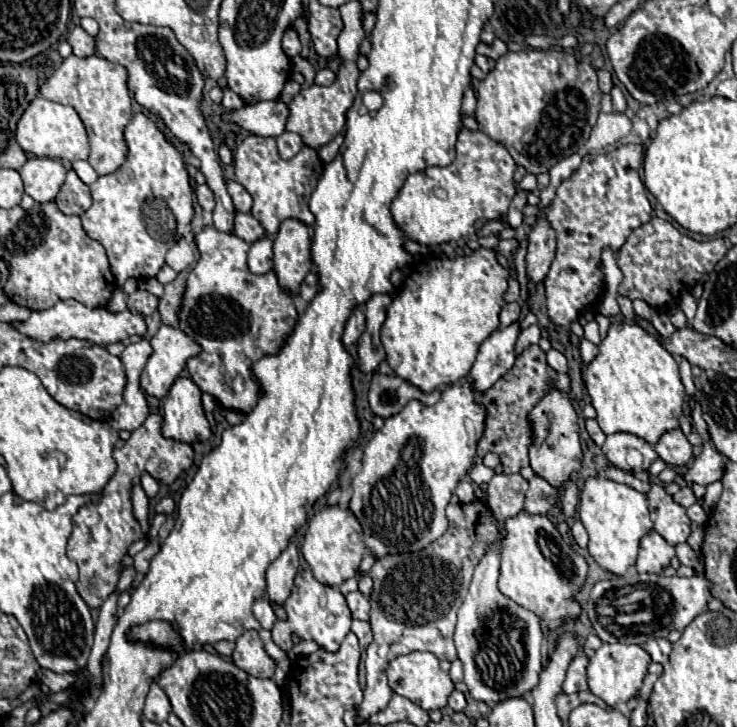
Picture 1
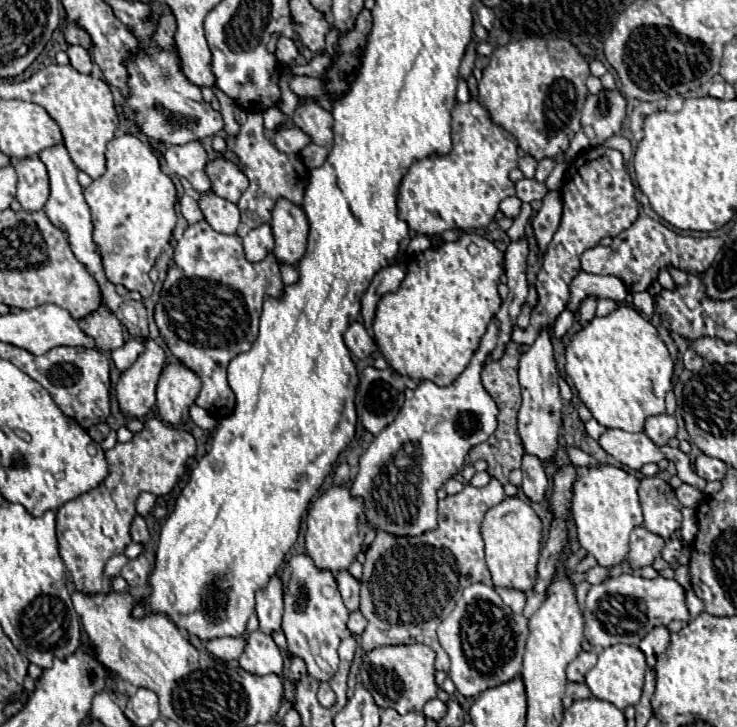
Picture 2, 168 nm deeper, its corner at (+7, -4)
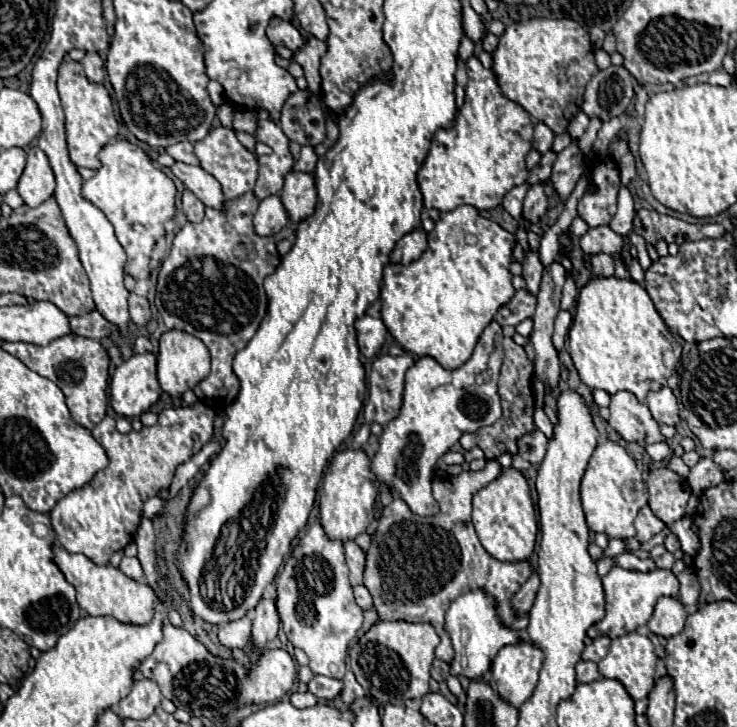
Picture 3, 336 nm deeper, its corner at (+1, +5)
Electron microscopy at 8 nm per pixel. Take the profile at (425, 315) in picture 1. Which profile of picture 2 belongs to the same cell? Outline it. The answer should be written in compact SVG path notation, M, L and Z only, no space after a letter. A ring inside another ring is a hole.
M462 233L456 243L430 247L428 251L410 259L400 289L396 293L386 293L380 299L372 325L374 341L388 365L396 373L416 381L432 381L436 385L452 383L470 363L488 321L500 309L502 301L498 295L498 285L502 273L502 253L494 247L494 243L474 233Z

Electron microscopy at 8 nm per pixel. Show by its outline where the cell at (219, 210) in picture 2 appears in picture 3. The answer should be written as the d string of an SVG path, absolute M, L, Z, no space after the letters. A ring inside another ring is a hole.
M174 162L170 170L200 202L204 202L210 208L224 210L226 198L222 194L222 188L218 186L216 178L210 178L210 174L206 174L206 170L202 170L200 166L184 164L184 162Z

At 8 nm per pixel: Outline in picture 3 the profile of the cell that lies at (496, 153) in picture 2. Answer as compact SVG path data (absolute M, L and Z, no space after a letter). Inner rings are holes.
M476 56L466 60L468 68L468 86L466 86L466 100L456 116L452 128L442 128L434 134L430 152L418 172L420 192L424 196L426 208L436 208L440 212L450 212L458 206L472 204L478 210L488 210L502 204L502 198L514 188L526 182L528 168L526 168L526 154L532 148L532 134L534 134L534 120L522 106L508 100L496 80L496 74L490 68L484 68Z

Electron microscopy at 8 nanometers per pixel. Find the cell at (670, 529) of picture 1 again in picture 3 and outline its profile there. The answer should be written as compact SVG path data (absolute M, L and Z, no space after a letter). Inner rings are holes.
M660 466L648 474L648 506L666 524L672 526L684 516L690 488L682 476Z

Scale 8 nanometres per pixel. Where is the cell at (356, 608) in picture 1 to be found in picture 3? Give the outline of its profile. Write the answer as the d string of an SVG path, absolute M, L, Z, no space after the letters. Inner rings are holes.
M354 540L344 542L344 550L346 550L348 568L350 568L350 582L352 582L352 586L358 586L358 584L362 584L366 554L360 550L360 546Z

